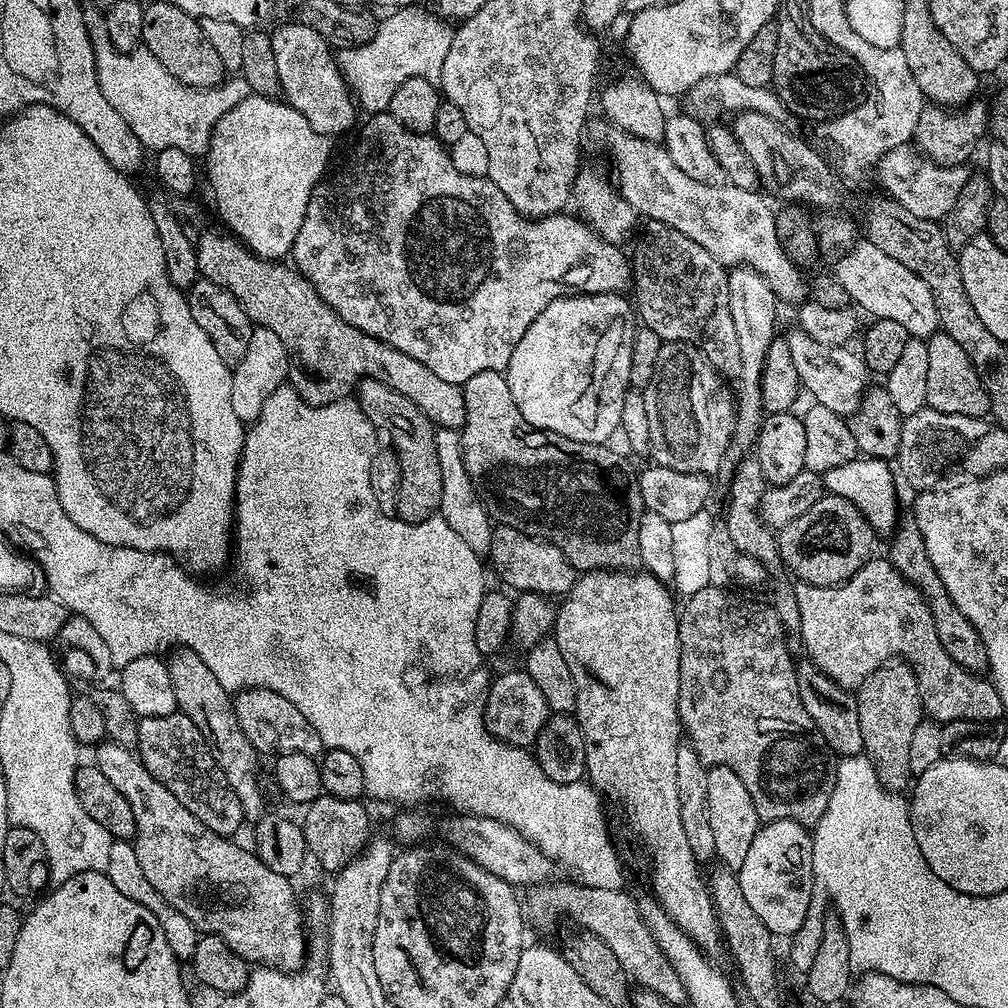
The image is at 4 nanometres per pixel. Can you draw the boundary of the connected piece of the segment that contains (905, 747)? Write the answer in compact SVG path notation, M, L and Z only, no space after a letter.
M899 658L889 660L874 674L864 677L855 698L858 722L862 725L863 755L874 766L878 782L887 792L903 793L914 776L910 770L910 741L918 722L926 716L914 670Z

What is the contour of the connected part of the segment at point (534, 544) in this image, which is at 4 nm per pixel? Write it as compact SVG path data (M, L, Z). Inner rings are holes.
M502 524L493 527L492 545L488 547L487 555L492 556L492 564L500 571L501 578L509 584L507 587L516 588L517 593L539 592L541 596L549 598L563 598L578 579L576 569L570 566L566 554L562 554L558 546L526 534L514 526Z

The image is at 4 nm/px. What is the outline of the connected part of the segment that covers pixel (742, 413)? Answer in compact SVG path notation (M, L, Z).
M736 266L729 271L728 285L730 286L730 314L734 317L734 330L738 333L738 347L742 354L742 370L738 377L740 386L734 390L736 405L736 421L732 431L732 443L738 449L751 449L756 443L756 436L766 415L762 402L762 374L766 354L772 341L777 339L776 307L778 301L774 290L753 268Z

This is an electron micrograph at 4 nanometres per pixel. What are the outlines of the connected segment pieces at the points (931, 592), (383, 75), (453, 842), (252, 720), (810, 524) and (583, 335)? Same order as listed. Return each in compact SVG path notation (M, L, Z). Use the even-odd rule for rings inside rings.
M901 519L891 533L892 545L886 552L887 559L891 560L896 571L902 574L922 594L922 598L928 603L930 618L934 618L934 630L938 630L938 638L942 646L958 666L962 666L967 672L983 673L988 666L988 655L986 646L974 630L970 618L954 606L954 598L946 594L946 586L942 578L938 578L938 570L934 570L934 562L930 562L930 554L926 554L926 542L922 542L922 530L918 530L915 519Z
M415 6L395 9L379 21L370 42L337 51L339 70L365 113L387 111L394 91L407 78L420 77L435 85L439 83L453 31L439 15L429 12L418 10Z
M452 814L449 820L441 822L440 828L444 831L443 839L451 847L482 866L482 870L490 870L490 874L502 878L510 885L521 886L520 884L528 884L531 880L547 881L544 879L554 869L553 861L540 853L522 833L515 832L513 828L497 820L485 816Z
M247 688L235 697L235 714L240 728L257 753L277 756L282 753L304 753L308 757L319 757L324 750L317 732L302 712L288 698L265 688Z
M835 494L820 497L806 514L798 514L794 522L779 529L780 564L788 567L797 581L818 586L841 584L851 578L867 560L873 559L872 527L846 498Z
M619 292L563 296L550 302L550 306L530 322L530 330L526 330L522 342L514 346L514 354L510 354L506 369L510 394L514 394L514 402L524 421L534 428L565 436L574 442L607 444L610 434L620 426L622 406L630 391L630 350L638 316L633 301L626 297Z

